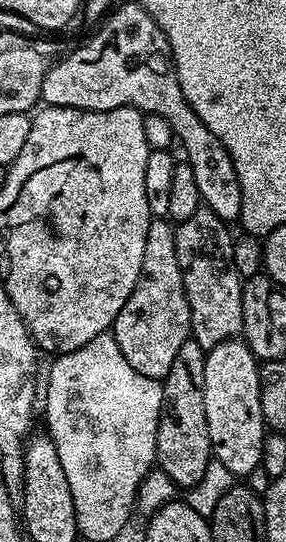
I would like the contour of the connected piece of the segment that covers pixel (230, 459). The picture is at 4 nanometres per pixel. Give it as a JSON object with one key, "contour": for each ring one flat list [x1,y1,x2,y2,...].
{"contour":[[243,339,218,343,204,354,204,402,210,431,212,456,230,471,233,478,244,479,260,465,264,457,264,433,259,371,261,362]]}

